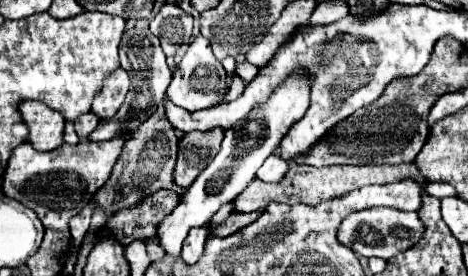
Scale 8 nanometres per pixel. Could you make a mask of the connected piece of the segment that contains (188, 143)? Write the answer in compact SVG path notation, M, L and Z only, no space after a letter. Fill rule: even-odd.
M223 129L213 131L191 131L179 141L179 155L177 155L177 167L175 167L175 183L183 189L187 189L213 161L217 155L217 149L223 139Z

